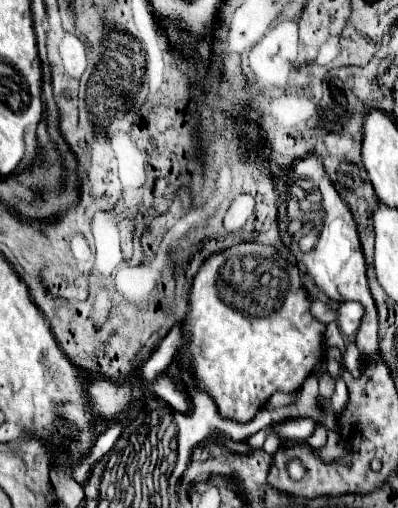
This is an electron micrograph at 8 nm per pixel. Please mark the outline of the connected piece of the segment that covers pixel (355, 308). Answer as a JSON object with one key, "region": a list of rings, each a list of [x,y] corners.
{"region":[[[344,302],[338,312],[338,326],[344,334],[352,336],[360,328],[360,322],[364,318],[364,308],[358,302]]]}

